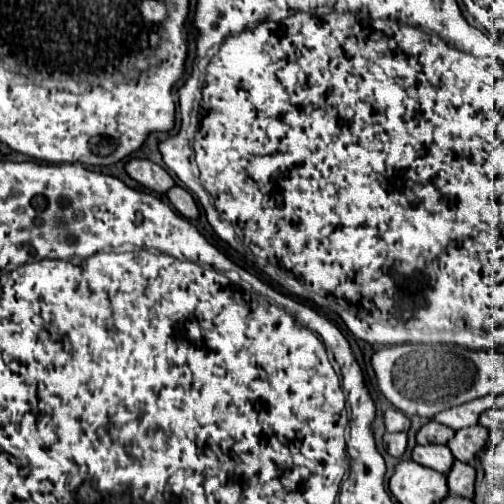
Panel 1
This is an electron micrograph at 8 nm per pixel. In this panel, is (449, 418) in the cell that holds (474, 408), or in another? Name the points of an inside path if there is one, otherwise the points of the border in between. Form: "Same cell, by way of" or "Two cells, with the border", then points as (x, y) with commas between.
Same cell, by way of (470, 407), (465, 421)

